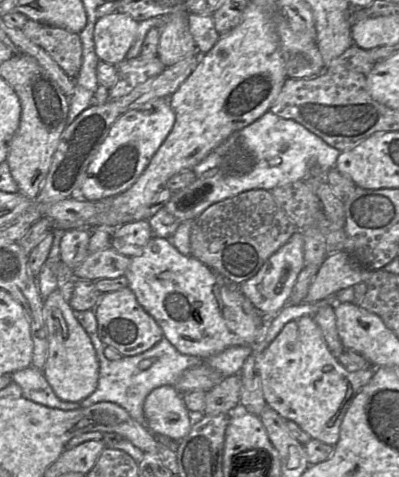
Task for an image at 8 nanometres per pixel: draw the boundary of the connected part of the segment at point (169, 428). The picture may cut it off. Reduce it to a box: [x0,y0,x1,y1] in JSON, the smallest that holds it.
[143,385,194,440]

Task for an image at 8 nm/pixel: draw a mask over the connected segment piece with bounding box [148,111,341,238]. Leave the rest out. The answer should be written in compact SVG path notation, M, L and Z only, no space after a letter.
M268 111L250 125L231 134L192 169L196 179L185 188L174 191L169 201L148 219L153 236L171 238L182 222L195 220L211 205L240 193L254 189L270 191L278 186L303 180L313 165L318 165L323 171L328 172L335 167L340 153L296 121L278 117Z

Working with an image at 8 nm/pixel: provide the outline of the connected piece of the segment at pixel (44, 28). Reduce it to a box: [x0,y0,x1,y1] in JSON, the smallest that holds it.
[21,19,83,78]

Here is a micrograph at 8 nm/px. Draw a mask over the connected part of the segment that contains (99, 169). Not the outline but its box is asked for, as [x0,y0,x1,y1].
[73,98,175,201]

